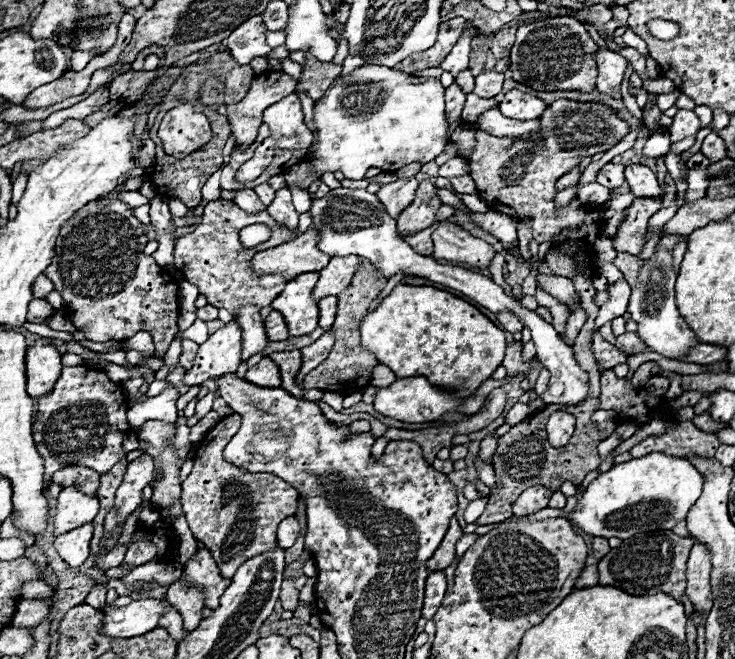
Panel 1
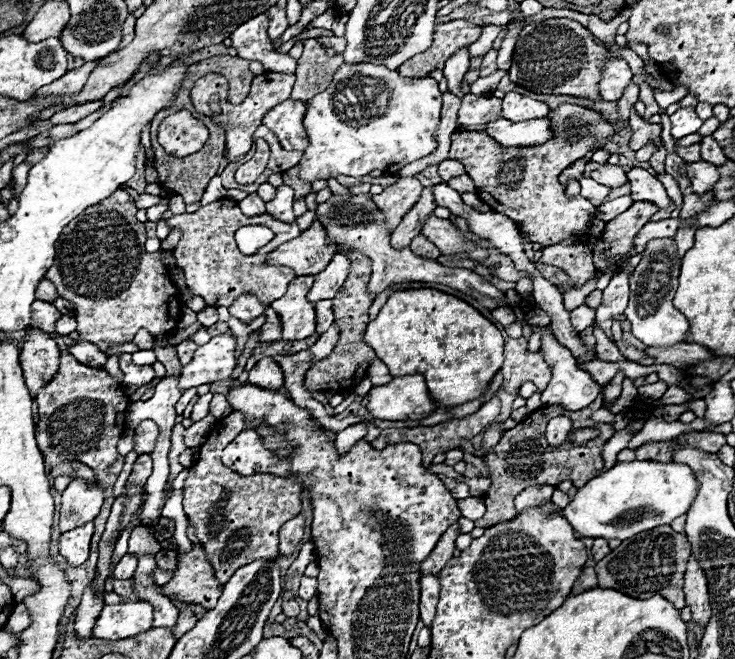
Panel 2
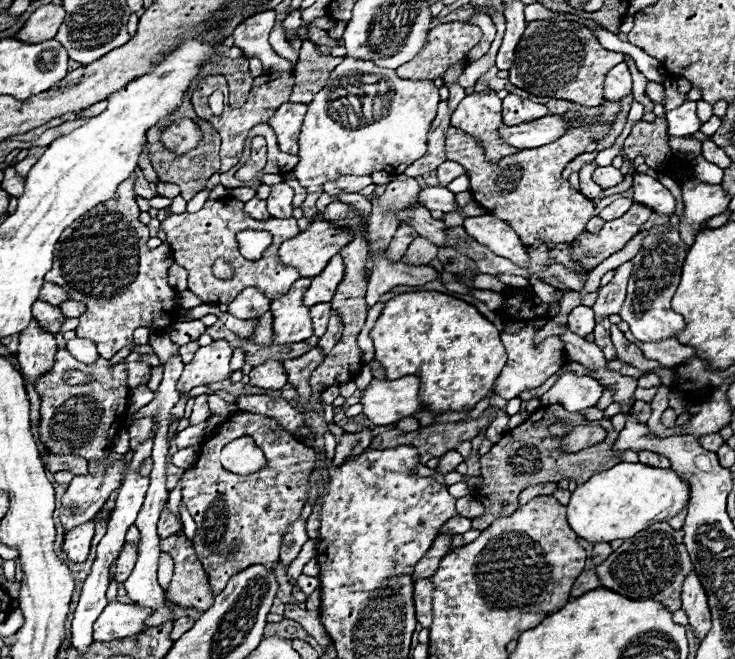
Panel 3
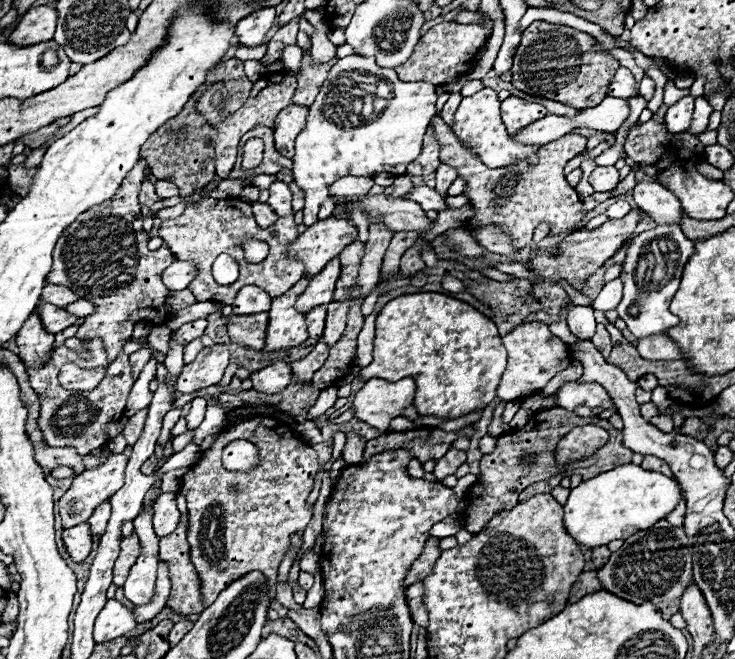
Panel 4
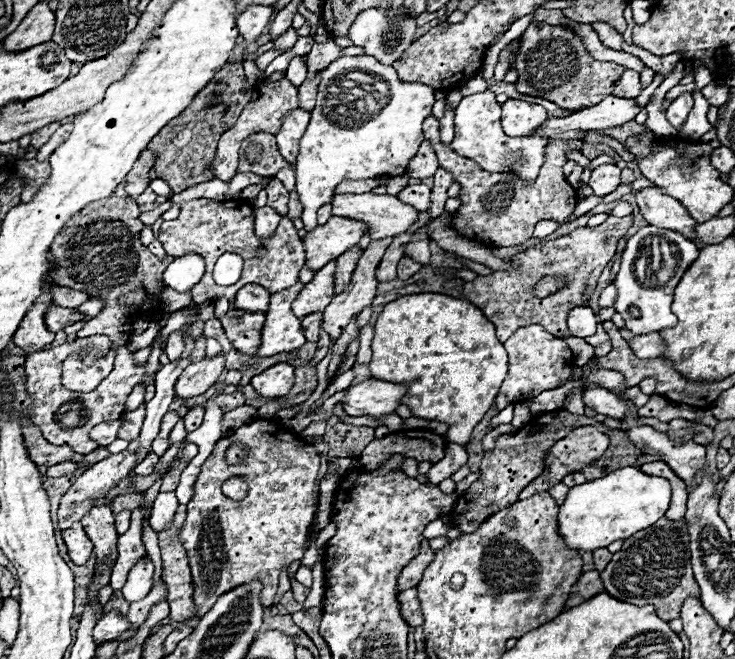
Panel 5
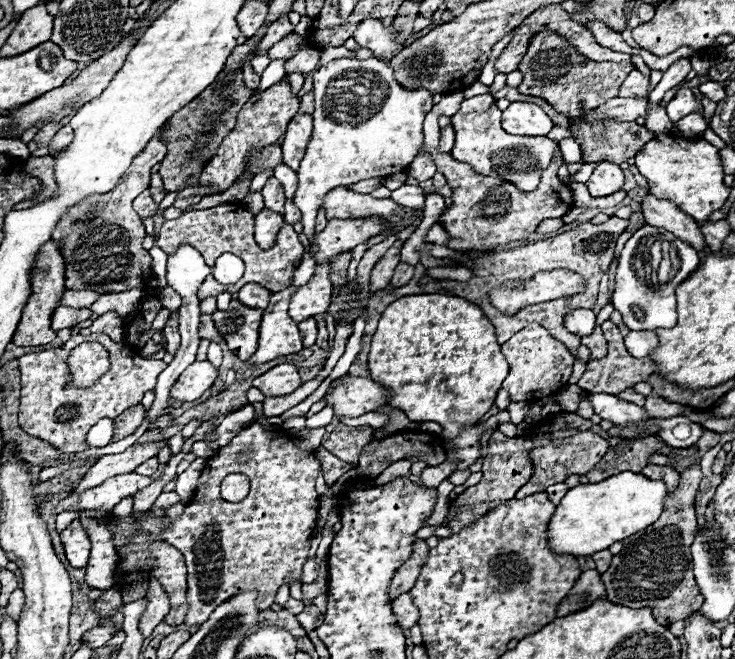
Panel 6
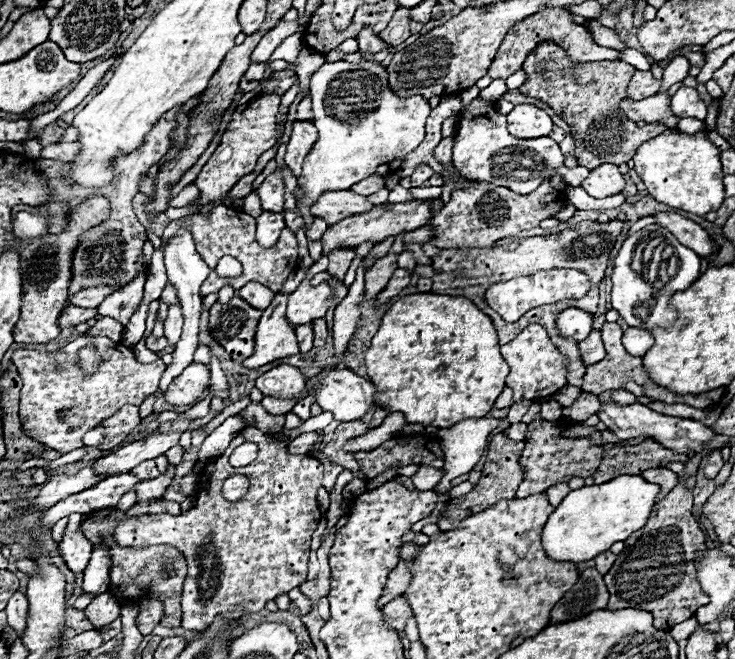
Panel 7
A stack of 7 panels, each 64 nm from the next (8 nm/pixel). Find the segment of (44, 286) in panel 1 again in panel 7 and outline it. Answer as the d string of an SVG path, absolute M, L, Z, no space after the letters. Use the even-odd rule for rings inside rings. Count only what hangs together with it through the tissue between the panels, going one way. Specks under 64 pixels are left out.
M94 286L94 288L86 288L86 290L78 292L78 294L74 294L70 298L70 304L72 306L82 306L82 308L98 308L102 304L102 300L106 296L110 296L112 292L116 292L116 290L120 290L120 288L116 288L116 286Z

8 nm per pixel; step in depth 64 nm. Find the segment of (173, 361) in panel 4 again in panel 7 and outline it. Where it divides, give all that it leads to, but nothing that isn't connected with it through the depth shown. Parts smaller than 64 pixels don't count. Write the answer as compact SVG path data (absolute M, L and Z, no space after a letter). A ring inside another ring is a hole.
M180 302L170 304L170 308L168 308L168 316L166 316L166 322L164 322L164 336L168 338L170 344L176 344L176 342L180 340L182 328L184 328L182 304L180 304Z

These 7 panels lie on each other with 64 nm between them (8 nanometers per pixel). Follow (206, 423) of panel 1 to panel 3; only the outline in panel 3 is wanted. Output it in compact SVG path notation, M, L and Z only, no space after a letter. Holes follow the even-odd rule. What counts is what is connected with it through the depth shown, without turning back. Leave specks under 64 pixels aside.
M198 424L198 426L188 426L186 430L178 432L178 436L176 436L176 446L178 446L178 448L200 446L200 444L202 444L202 434L204 434L204 426L206 426L206 424Z

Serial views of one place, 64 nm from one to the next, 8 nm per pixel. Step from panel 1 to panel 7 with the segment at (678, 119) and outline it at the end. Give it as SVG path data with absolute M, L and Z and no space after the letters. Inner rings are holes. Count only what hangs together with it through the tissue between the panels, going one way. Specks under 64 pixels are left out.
M682 86L674 96L672 96L672 112L680 118L698 118L704 120L708 114L708 106L702 102L700 94L696 88Z

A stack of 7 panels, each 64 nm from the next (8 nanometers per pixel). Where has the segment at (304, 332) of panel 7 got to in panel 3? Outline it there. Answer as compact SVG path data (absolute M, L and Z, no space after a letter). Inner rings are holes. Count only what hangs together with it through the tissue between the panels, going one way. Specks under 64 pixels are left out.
M330 302L314 304L314 306L310 308L312 328L314 328L314 334L318 334L318 338L326 332L326 326L328 326L328 314L330 314Z

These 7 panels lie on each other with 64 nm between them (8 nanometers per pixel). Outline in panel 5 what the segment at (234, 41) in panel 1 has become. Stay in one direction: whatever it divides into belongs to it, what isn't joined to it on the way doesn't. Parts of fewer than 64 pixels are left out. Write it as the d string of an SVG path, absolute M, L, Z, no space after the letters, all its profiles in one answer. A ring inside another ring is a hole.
M260 4L248 6L244 12L240 12L236 16L236 24L244 40L246 42L258 40L262 30L272 22L272 14L274 14L272 6L260 6Z

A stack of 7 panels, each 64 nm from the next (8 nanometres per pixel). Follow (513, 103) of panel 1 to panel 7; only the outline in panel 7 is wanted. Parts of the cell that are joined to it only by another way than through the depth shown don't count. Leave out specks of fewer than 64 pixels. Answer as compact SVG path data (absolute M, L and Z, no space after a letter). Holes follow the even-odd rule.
M532 104L514 106L514 110L506 118L508 118L508 132L516 138L548 136L554 126L550 116Z

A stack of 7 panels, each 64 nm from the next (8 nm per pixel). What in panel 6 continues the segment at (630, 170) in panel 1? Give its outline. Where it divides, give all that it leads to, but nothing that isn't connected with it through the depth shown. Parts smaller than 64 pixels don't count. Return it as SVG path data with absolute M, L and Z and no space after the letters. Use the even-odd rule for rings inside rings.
M648 194L642 200L642 214L650 226L660 226L664 230L670 230L688 246L694 246L696 250L706 250L706 242L698 222L692 216L678 210L678 206L674 206L672 202L658 200L652 194Z

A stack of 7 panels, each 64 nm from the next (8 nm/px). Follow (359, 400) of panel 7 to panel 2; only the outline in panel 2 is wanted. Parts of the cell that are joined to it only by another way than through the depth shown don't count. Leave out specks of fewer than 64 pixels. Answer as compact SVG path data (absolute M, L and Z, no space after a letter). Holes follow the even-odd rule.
M418 374L392 378L388 384L372 386L366 408L376 420L422 420L438 406L430 398L424 378Z

